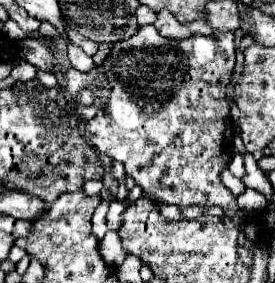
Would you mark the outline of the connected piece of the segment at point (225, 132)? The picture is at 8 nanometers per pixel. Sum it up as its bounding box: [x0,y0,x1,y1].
[83,25,239,219]

